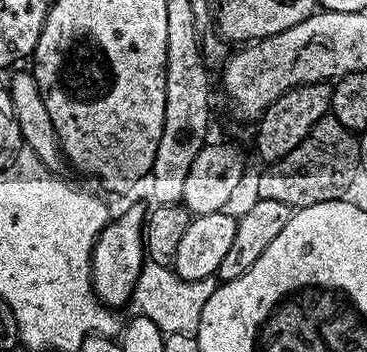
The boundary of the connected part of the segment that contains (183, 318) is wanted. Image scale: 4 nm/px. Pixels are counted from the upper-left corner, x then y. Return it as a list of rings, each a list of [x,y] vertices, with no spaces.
[[[147,262],[141,268],[137,284],[133,287],[131,304],[132,307],[137,307],[136,311],[140,315],[151,318],[165,334],[170,332],[193,334],[199,326],[203,306],[207,306],[207,298],[211,298],[218,283],[216,276],[208,276],[202,280],[180,280],[172,267]]]

